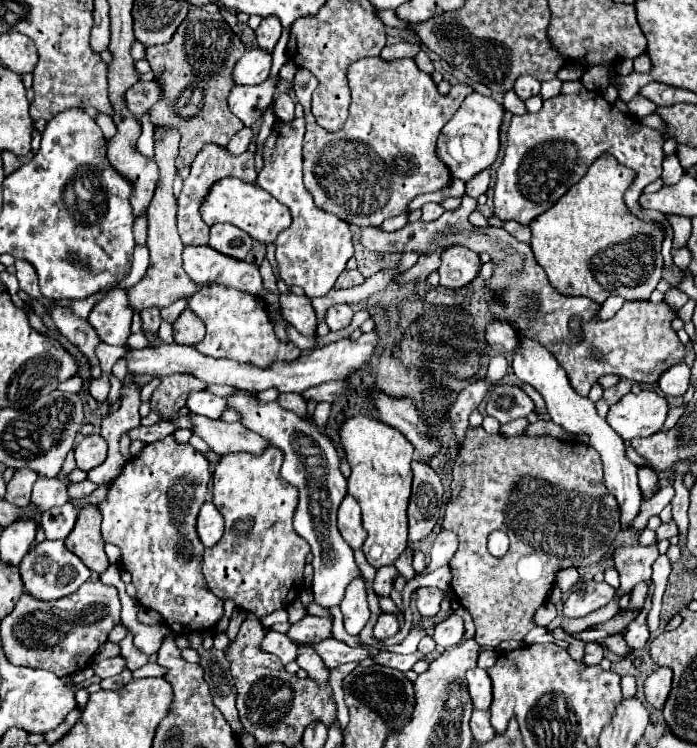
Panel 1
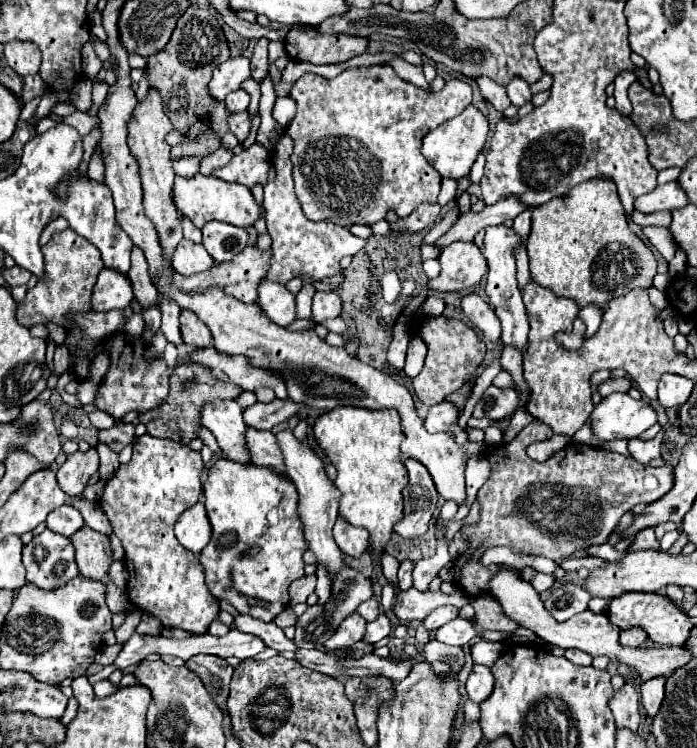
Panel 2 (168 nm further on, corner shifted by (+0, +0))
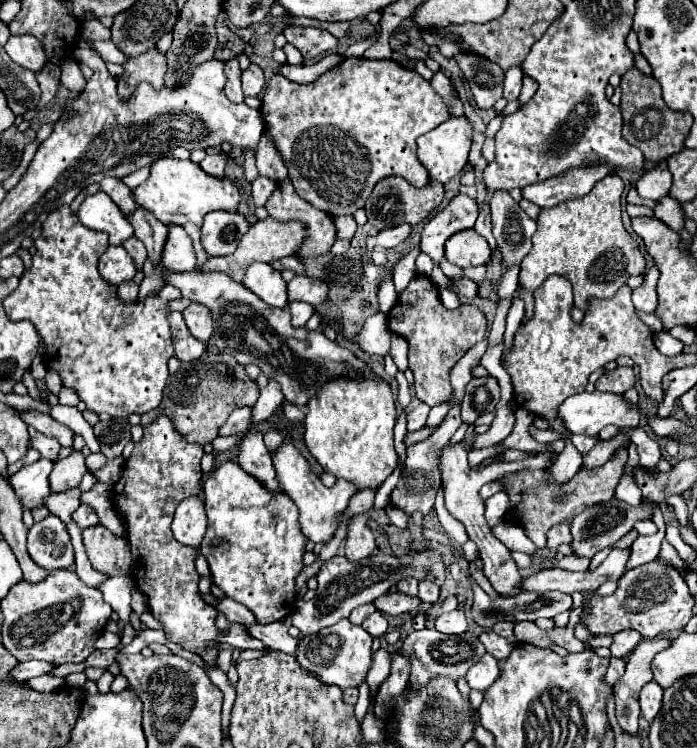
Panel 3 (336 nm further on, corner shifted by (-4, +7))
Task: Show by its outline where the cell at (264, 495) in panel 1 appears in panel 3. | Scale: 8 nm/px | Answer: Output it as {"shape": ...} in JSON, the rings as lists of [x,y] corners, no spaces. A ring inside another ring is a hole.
{"shape":[[[223,462],[211,476],[203,482],[205,494],[205,514],[207,514],[207,534],[199,546],[199,552],[209,562],[209,572],[213,584],[217,584],[225,596],[247,606],[259,624],[269,624],[283,620],[291,614],[297,602],[295,576],[303,570],[303,554],[307,538],[299,530],[299,512],[287,494],[273,494],[265,490],[259,480],[243,472],[235,462]]]}

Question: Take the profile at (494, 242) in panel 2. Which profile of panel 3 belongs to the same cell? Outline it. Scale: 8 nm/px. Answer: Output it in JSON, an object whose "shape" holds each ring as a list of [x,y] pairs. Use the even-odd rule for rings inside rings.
{"shape":[[[495,192],[489,200],[489,208],[493,234],[497,238],[499,252],[503,254],[505,272],[511,264],[519,264],[527,256],[537,224],[521,210],[521,206],[511,198],[509,192]]]}

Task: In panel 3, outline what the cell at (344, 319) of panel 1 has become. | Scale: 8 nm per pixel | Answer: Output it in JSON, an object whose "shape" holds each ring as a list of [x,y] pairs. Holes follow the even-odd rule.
{"shape":[[[297,274],[291,282],[287,282],[287,296],[289,302],[299,300],[299,302],[307,302],[307,304],[321,304],[323,300],[327,300],[327,284],[317,280],[317,278],[309,278],[303,274]]]}

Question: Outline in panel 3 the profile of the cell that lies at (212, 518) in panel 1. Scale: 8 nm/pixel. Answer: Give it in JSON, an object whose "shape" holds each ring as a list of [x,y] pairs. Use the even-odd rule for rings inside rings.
{"shape":[[[199,496],[185,498],[173,516],[171,530],[177,538],[179,544],[197,548],[205,536],[207,530],[207,516],[205,516],[205,506]]]}

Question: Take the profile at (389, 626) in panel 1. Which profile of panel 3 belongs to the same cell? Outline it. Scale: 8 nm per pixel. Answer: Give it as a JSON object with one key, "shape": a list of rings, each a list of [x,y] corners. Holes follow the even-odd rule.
{"shape":[[[373,612],[365,622],[363,628],[371,634],[371,636],[383,636],[387,632],[387,618],[381,612]]]}

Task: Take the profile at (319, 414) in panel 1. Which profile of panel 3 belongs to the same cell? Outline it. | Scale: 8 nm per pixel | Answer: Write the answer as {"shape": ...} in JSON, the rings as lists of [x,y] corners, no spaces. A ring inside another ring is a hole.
{"shape":[[[293,442],[281,444],[281,448],[273,454],[273,464],[275,464],[277,478],[283,484],[285,494],[295,502],[295,506],[299,510],[299,524],[301,524],[301,530],[307,536],[307,540],[311,540],[315,544],[329,542],[337,530],[335,516],[339,516],[339,512],[343,512],[347,508],[351,496],[355,494],[355,484],[351,484],[347,480],[339,480],[339,484],[335,484],[333,488],[323,486],[321,480],[309,470],[307,460],[293,446]]]}

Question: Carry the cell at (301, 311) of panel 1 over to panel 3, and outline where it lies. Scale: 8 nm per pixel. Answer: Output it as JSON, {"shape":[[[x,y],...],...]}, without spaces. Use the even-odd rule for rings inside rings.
{"shape":[[[255,262],[247,268],[241,284],[249,288],[253,294],[257,294],[263,302],[275,308],[285,308],[287,306],[287,284],[281,278],[279,270],[275,270],[269,264]]]}

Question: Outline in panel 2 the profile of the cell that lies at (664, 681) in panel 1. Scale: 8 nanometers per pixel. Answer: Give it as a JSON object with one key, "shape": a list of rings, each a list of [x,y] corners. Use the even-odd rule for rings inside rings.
{"shape":[[[649,679],[641,685],[641,703],[647,711],[647,715],[655,717],[661,703],[663,703],[663,693],[665,693],[665,679]]]}

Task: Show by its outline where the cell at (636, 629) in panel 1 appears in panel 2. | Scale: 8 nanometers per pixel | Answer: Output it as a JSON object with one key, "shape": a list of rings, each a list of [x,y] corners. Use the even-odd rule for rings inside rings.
{"shape":[[[631,627],[627,631],[621,631],[621,645],[627,645],[627,647],[639,647],[647,641],[647,633],[639,627]]]}

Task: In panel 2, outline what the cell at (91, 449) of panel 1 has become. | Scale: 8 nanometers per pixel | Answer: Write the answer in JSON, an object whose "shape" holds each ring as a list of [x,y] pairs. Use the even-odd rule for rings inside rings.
{"shape":[[[89,447],[89,451],[73,453],[67,457],[67,461],[57,469],[57,481],[59,487],[67,495],[81,495],[87,487],[89,477],[99,469],[99,453],[95,447]]]}

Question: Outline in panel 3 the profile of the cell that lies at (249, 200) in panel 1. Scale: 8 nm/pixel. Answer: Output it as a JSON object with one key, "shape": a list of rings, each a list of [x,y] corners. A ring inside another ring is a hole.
{"shape":[[[159,158],[151,164],[149,178],[131,190],[137,206],[149,210],[157,220],[167,226],[183,226],[185,222],[193,222],[197,226],[203,224],[203,216],[213,210],[237,210],[241,194],[233,182],[227,178],[213,178],[205,174],[191,160],[179,158]]]}

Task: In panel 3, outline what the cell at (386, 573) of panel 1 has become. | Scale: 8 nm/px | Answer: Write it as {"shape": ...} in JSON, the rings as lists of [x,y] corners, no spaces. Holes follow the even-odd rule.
{"shape":[[[363,604],[363,606],[359,606],[359,608],[355,608],[355,612],[351,612],[351,616],[349,616],[349,622],[351,624],[361,624],[369,614],[373,614],[375,612],[375,608],[373,608],[373,604]]]}

